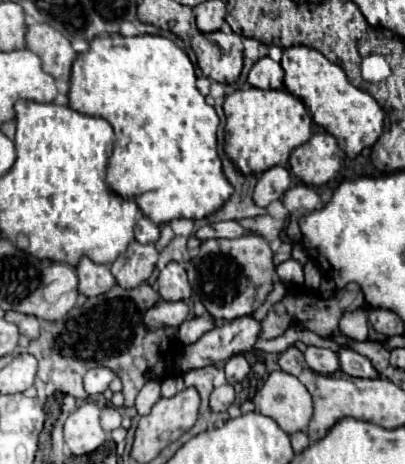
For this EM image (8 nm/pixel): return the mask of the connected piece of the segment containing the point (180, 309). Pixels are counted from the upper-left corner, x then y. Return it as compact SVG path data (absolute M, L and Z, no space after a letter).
M160 300L154 308L148 310L144 322L148 330L158 330L162 326L180 326L188 318L190 310L184 302L164 302Z

